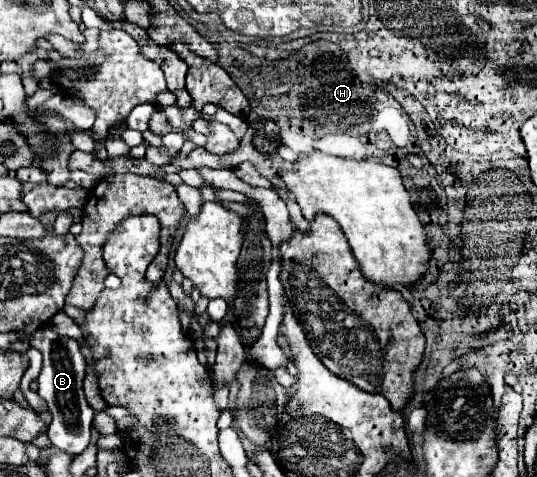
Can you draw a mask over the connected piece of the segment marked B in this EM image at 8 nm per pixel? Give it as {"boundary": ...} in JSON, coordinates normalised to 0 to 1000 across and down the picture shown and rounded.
{"boundary":[[[69,696],[58,704],[58,725],[80,738],[80,771],[73,784],[73,818],[69,826],[88,843],[88,860],[99,872],[99,885],[91,889],[88,914],[102,939],[114,939],[121,948],[132,948],[136,956],[151,952],[166,931],[166,897],[169,897],[169,872],[177,860],[162,847],[155,826],[155,792],[162,759],[151,742],[147,717],[140,709],[110,704],[102,696]]]}

